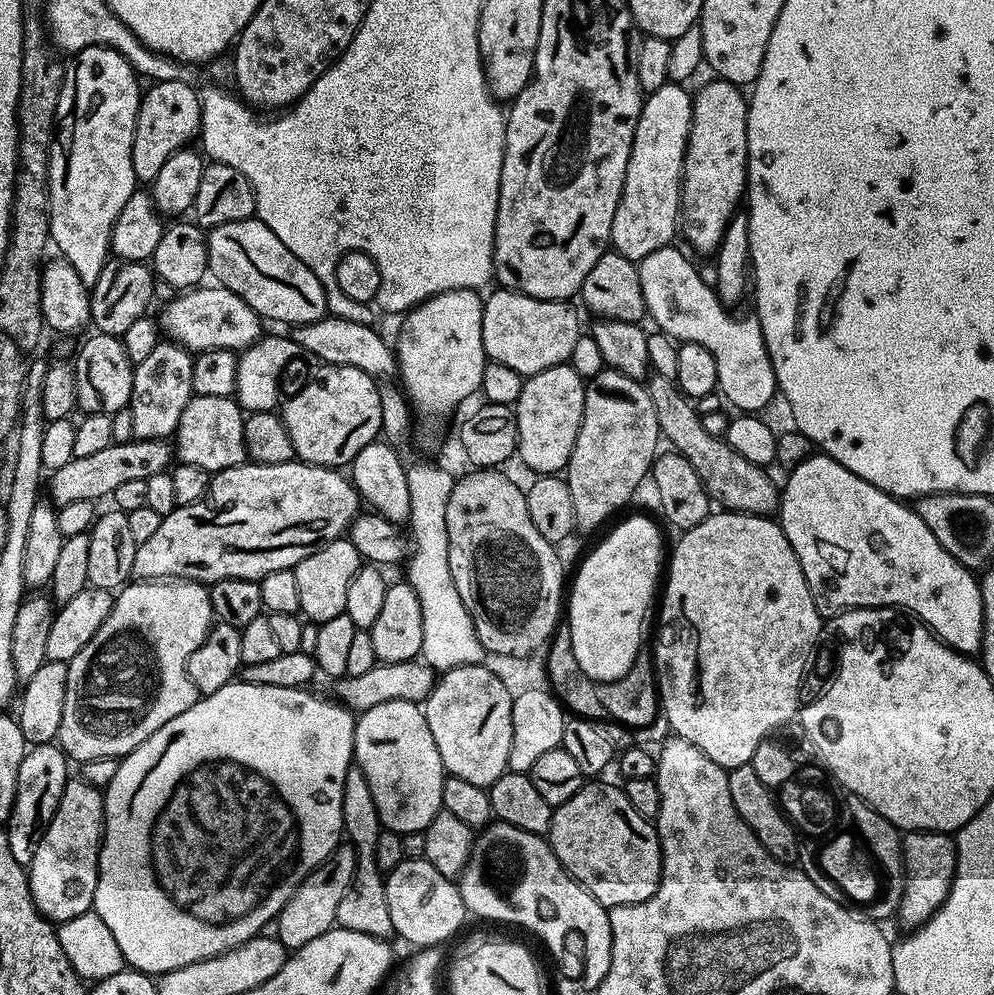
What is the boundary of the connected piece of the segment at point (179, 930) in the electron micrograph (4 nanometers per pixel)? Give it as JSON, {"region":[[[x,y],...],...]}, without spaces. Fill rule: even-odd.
{"region":[[[231,682],[213,693],[201,695],[194,702],[194,706],[190,706],[190,710],[182,710],[182,714],[178,714],[178,718],[170,718],[170,722],[166,722],[166,726],[154,730],[154,734],[150,734],[150,738],[146,738],[146,742],[142,742],[134,751],[128,753],[127,756],[119,761],[117,773],[114,774],[113,780],[109,782],[102,792],[104,798],[104,834],[100,842],[100,869],[98,870],[98,882],[93,905],[94,911],[101,916],[103,922],[106,922],[106,926],[110,928],[110,933],[114,934],[114,941],[117,942],[118,949],[121,950],[124,956],[125,965],[131,966],[135,971],[149,974],[169,972],[170,970],[178,970],[178,966],[190,966],[194,962],[202,962],[206,958],[214,958],[220,952],[230,950],[250,938],[261,935],[267,929],[264,927],[267,924],[269,927],[276,917],[279,916],[282,906],[286,906],[286,902],[296,893],[301,882],[317,866],[322,862],[326,862],[326,858],[334,849],[340,847],[342,837],[345,835],[344,819],[342,818],[342,798],[344,797],[346,774],[348,769],[353,767],[354,764],[352,751],[354,750],[356,716],[351,708],[345,707],[335,699],[328,698],[328,700],[323,700],[322,697],[315,696],[314,693],[308,691],[310,690],[305,690],[303,687],[283,688],[282,686]]]}

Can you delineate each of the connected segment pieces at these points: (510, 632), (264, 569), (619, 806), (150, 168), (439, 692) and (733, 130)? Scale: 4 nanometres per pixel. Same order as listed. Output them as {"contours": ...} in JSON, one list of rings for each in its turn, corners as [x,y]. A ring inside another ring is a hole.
{"contours":[[[[477,467],[475,470],[468,470],[464,477],[457,479],[450,490],[450,498],[446,502],[446,534],[450,534],[450,574],[454,577],[454,586],[458,590],[458,595],[462,597],[462,606],[470,614],[474,622],[474,630],[478,634],[478,642],[482,642],[485,653],[496,656],[512,656],[511,658],[528,658],[536,651],[543,649],[552,639],[552,633],[558,627],[558,621],[562,616],[562,600],[560,595],[565,595],[566,580],[564,584],[564,564],[560,561],[557,545],[550,543],[534,527],[534,522],[530,522],[530,510],[526,510],[525,489],[519,488],[508,476],[503,476],[502,471],[495,467]]],[[[299,458],[285,464],[245,462],[240,465],[230,466],[226,470],[215,473],[209,479],[206,494],[202,494],[202,498],[198,498],[198,502],[177,506],[168,516],[163,517],[161,526],[146,542],[136,545],[132,576],[140,580],[167,580],[169,578],[197,580],[198,583],[205,586],[217,584],[222,578],[246,579],[258,582],[266,574],[274,574],[274,570],[295,568],[298,562],[302,562],[302,558],[314,554],[314,550],[318,550],[324,544],[329,544],[332,540],[341,539],[351,529],[353,520],[356,519],[361,511],[360,506],[362,508],[362,499],[351,479],[343,471],[334,468],[323,468],[317,464],[305,464]]],[[[600,782],[585,783],[574,798],[553,811],[552,827],[546,833],[552,852],[569,876],[577,880],[602,907],[609,909],[646,902],[660,884],[660,839],[656,837],[653,821],[642,818],[642,814],[630,806],[630,798],[626,798],[623,787],[596,783]]],[[[183,79],[157,81],[153,83],[149,91],[145,91],[141,99],[140,110],[137,112],[136,133],[132,137],[131,160],[134,162],[134,174],[137,181],[146,184],[151,183],[160,170],[162,164],[169,158],[171,153],[189,143],[188,138],[202,124],[202,105],[196,90],[192,90]]],[[[467,664],[443,673],[426,698],[423,709],[427,726],[437,743],[445,771],[482,789],[492,786],[508,768],[510,742],[513,740],[513,693],[503,680],[484,664]]],[[[723,78],[713,79],[713,84],[708,84],[700,93],[695,93],[692,101],[692,128],[688,131],[688,149],[684,152],[684,178],[680,181],[680,223],[678,225],[682,236],[685,236],[694,247],[700,252],[715,253],[723,240],[723,235],[730,225],[733,223],[732,215],[736,212],[736,207],[741,207],[742,197],[746,192],[748,183],[748,106],[749,101],[746,99],[739,87],[729,84]]]]}

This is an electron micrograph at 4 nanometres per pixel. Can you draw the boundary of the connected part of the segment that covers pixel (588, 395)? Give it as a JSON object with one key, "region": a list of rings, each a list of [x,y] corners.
{"region":[[[609,368],[589,379],[585,390],[581,426],[564,470],[565,480],[570,486],[570,498],[573,499],[576,528],[579,531],[590,532],[596,529],[633,496],[642,480],[647,479],[660,450],[658,444],[661,442],[656,409],[647,387],[641,381]]]}

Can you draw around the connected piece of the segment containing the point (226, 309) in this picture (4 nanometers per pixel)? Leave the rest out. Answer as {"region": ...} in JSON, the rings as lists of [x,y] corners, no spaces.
{"region":[[[197,286],[183,294],[176,294],[172,301],[164,308],[164,328],[169,332],[167,334],[175,343],[183,345],[188,352],[199,354],[206,350],[215,348],[226,348],[229,350],[243,350],[256,343],[262,335],[262,318],[256,313],[249,304],[238,294],[234,294],[229,288],[211,286],[204,288]]]}

